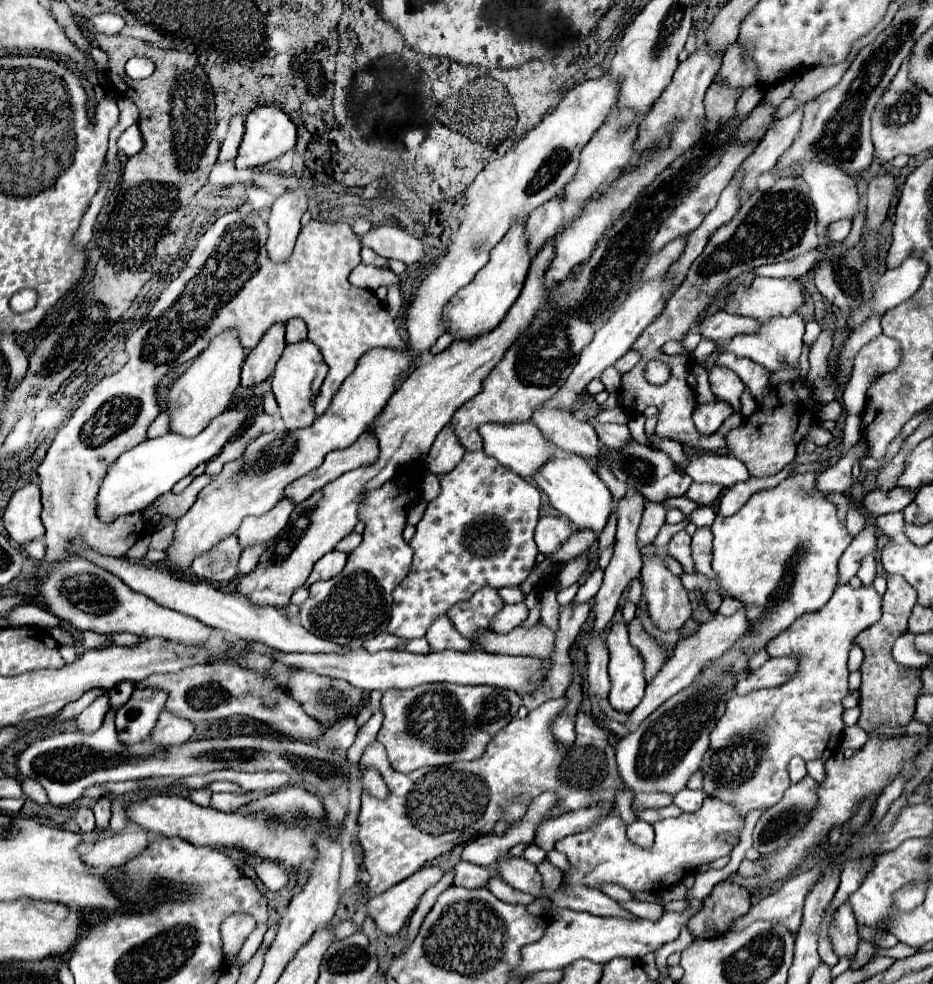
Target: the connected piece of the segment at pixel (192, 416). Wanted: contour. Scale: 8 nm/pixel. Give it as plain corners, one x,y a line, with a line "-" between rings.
231,331
217,335
211,345
193,361
193,365
169,387
165,403
165,411
169,413
169,433
193,437
201,433
213,417
221,415
231,405
235,389
239,387
243,361
245,353
237,335

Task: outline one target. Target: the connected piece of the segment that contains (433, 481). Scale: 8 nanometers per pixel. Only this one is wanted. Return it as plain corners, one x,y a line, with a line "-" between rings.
425,475
423,483
421,483
421,497
425,501
431,501
439,495
441,491
441,485
439,485
439,477
437,475

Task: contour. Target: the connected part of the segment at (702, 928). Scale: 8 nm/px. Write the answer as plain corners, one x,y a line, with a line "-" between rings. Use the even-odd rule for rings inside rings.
721,881
703,901
701,911
697,911
689,919
687,927
697,937
713,939
723,935
723,931
727,931
737,917
745,915
749,907
751,907
751,891
747,887
739,887
731,881

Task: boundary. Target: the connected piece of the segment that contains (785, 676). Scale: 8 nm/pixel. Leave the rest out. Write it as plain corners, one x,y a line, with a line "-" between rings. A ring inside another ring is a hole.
793,657
769,659
767,663
763,663
763,667
751,671
743,681
735,683
731,695
747,695
755,689
783,685
795,675
795,669
797,669
797,661

